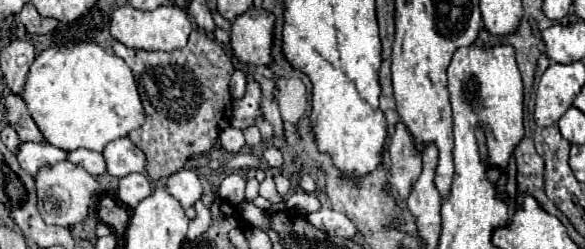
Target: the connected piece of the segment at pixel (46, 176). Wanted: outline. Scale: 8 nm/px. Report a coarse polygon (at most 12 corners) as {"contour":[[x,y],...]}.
{"contour":[[69,161],[35,175],[39,213],[71,227],[87,215],[95,177]]}

